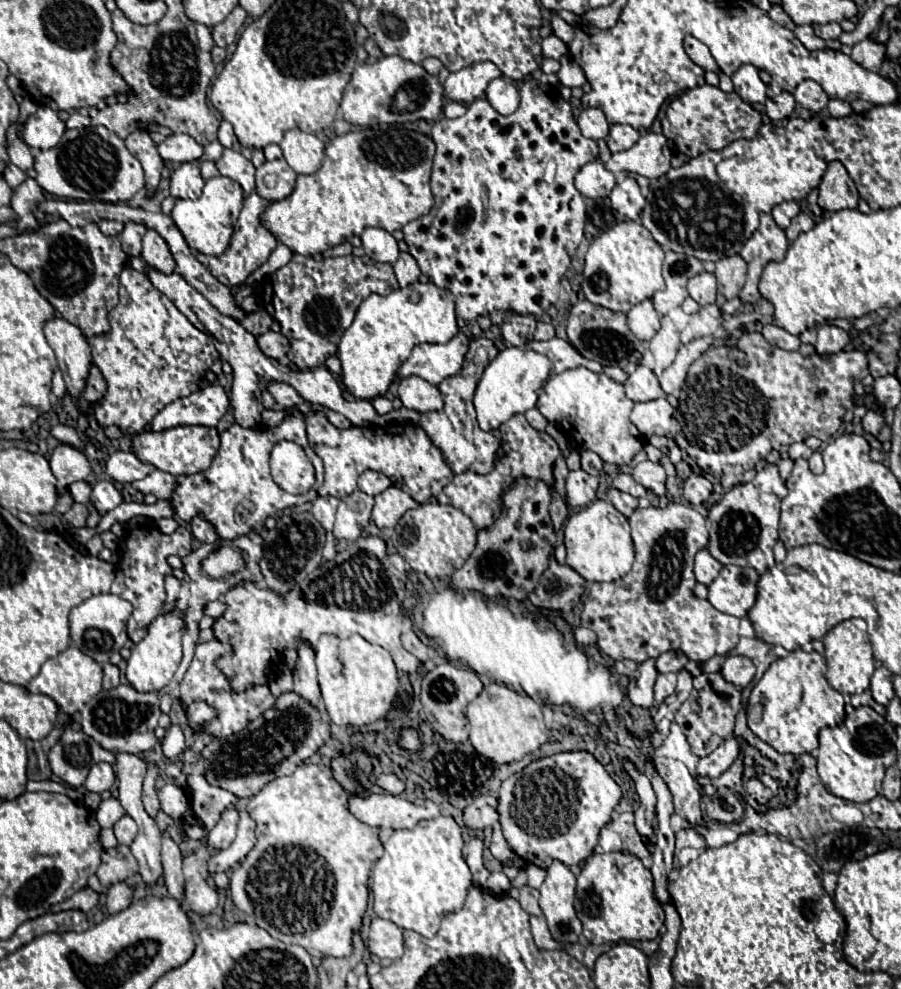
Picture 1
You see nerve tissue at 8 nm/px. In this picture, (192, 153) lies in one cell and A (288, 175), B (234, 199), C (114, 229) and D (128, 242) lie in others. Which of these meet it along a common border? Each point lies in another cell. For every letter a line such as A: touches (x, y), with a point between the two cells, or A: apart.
A: apart
B: apart
C: apart
D: apart

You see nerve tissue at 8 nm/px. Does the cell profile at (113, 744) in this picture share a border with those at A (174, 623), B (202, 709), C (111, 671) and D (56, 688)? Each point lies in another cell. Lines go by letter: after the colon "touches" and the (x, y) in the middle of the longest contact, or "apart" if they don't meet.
A: touches (138, 689)
B: apart
C: touches (111, 687)
D: touches (90, 700)

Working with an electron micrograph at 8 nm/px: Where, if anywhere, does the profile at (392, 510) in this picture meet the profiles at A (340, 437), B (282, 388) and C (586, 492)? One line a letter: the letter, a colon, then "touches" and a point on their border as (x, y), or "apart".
A: touches (406, 493)
B: apart
C: apart

